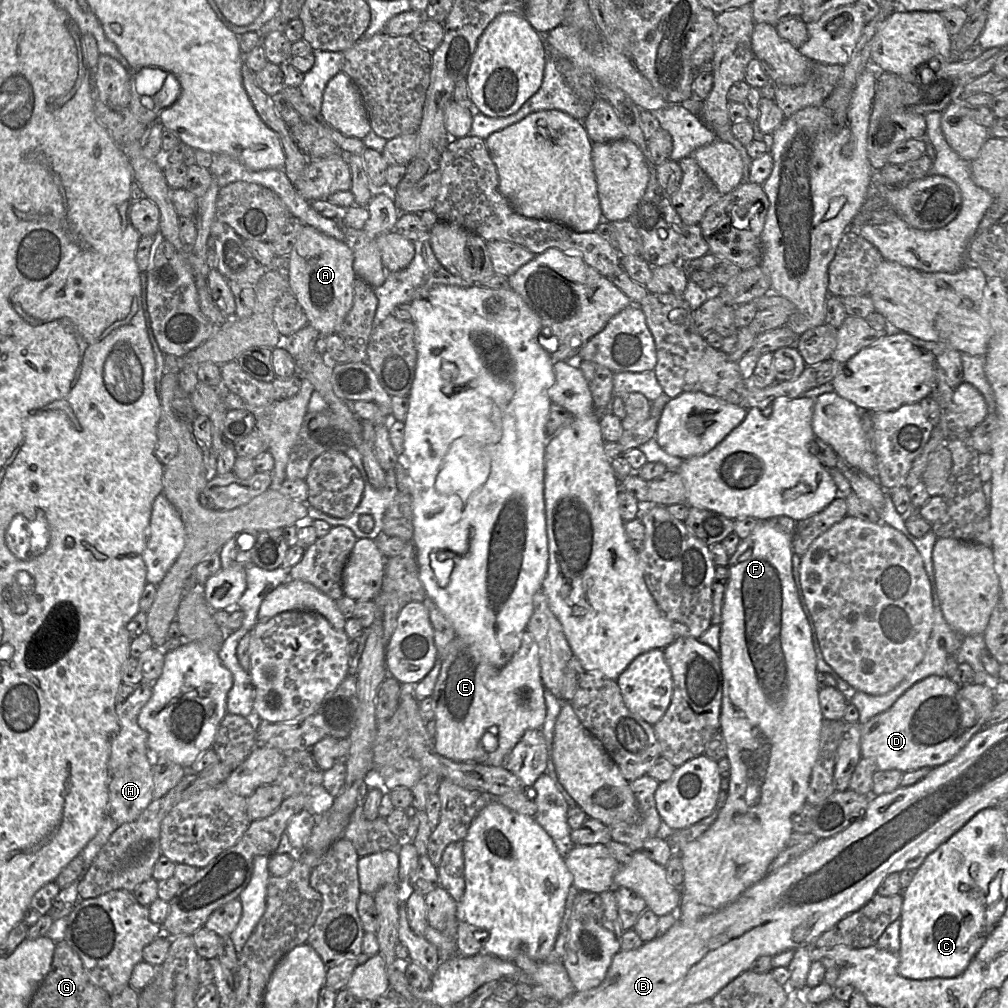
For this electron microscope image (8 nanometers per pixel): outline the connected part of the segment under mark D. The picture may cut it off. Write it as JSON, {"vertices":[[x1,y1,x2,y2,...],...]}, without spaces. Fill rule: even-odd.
{"vertices":[[931,675,913,684,887,710,860,725,861,757,873,759,877,770,899,770,902,773,922,767,934,768,955,757,969,740,987,725,995,705,994,682,959,686,948,677]]}

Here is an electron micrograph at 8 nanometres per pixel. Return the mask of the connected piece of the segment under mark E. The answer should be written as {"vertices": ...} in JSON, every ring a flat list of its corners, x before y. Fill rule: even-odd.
{"vertices":[[524,631,520,635,521,644,519,649,512,656,511,660,502,668,496,668,490,665,480,654,480,652,475,648,473,644,470,644,467,639,456,636,446,648,446,655,439,657,441,659,441,670,439,672,432,697,435,701,435,713,434,719,436,722,436,734,433,736,436,751,447,759,455,762,465,762,465,763,482,763,488,758,488,753,496,751,500,755,506,757,510,754,514,746,519,742,523,734,527,730,531,729,541,729,543,726,545,716,546,716,546,706,544,700,544,686,541,681,540,674,540,663,538,656,538,645,534,640,533,636,528,631],[491,730,491,734,495,735,497,739,497,748,494,751,488,751,484,748,482,744,483,736]]}

